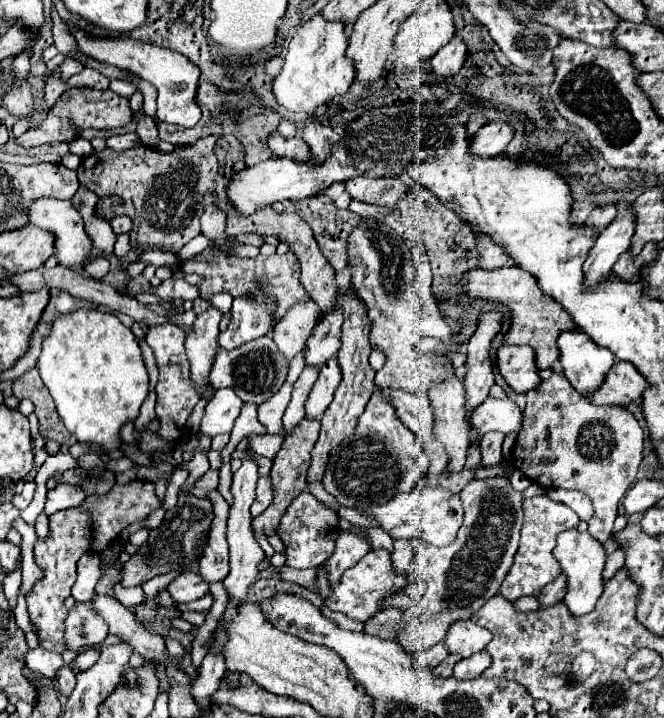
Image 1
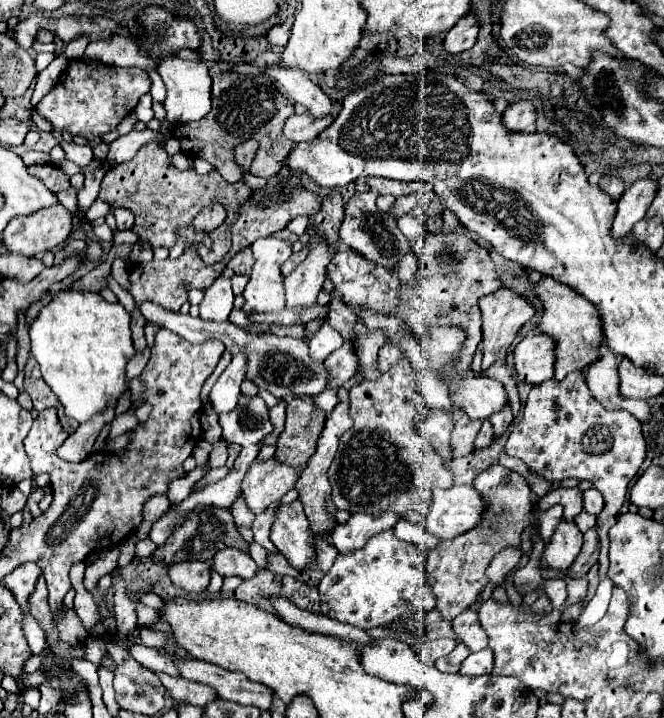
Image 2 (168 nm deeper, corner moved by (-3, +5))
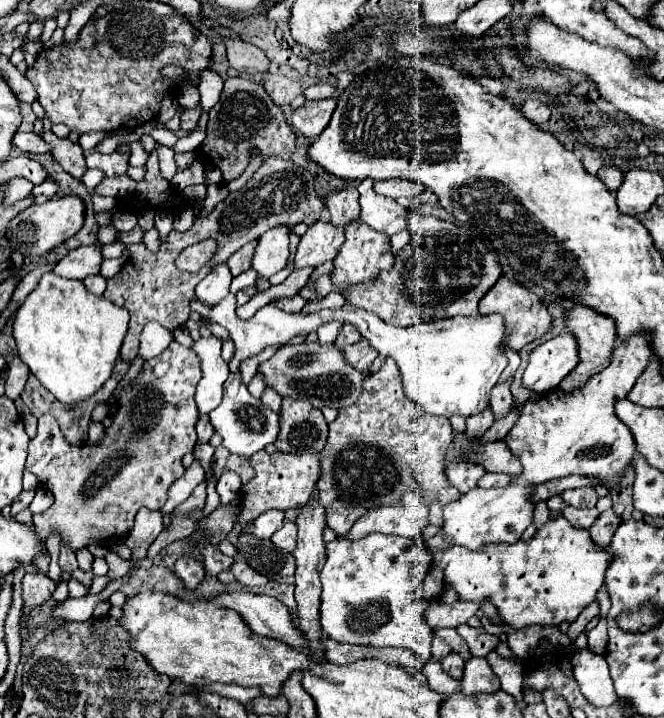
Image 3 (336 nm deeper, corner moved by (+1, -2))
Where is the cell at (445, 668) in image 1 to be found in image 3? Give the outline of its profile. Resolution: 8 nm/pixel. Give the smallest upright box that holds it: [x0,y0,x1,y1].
[442,653,464,679]

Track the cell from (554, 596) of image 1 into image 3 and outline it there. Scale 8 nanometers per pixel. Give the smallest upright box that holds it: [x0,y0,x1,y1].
[588,509,620,547]

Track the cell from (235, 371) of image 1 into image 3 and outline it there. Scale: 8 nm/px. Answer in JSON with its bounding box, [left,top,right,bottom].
[258,343,366,407]

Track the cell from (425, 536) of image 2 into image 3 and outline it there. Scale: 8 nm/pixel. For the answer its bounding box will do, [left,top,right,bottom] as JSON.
[432,515,611,629]

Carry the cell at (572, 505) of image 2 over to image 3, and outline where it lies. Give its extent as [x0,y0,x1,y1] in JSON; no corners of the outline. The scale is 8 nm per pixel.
[562,487,598,509]

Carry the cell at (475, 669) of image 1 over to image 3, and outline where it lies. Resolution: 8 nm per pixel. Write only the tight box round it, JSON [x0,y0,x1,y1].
[460,657,500,693]

